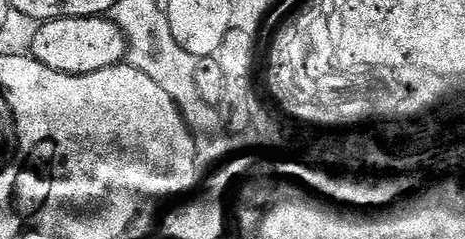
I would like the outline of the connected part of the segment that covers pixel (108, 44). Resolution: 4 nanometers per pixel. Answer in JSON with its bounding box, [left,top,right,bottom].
[30,16,127,73]

